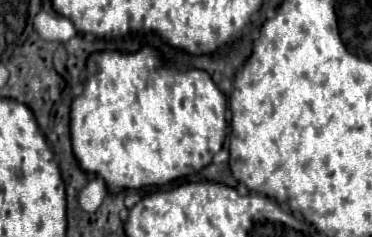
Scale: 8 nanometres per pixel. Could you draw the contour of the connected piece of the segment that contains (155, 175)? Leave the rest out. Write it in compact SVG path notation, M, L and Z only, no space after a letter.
M148 46L136 54L100 52L92 54L86 64L88 80L84 92L72 102L72 150L80 168L104 180L110 194L144 186L164 186L168 182L200 174L212 164L214 154L226 140L226 98L202 70L176 72L162 66L162 58Z

